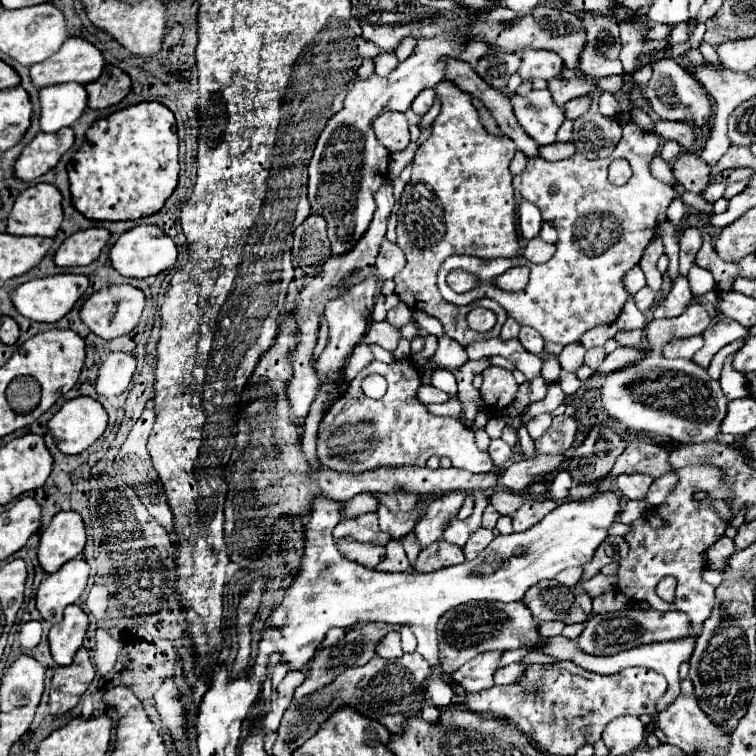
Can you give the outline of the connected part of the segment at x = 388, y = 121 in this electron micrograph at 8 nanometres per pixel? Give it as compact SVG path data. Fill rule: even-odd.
M384 112L374 120L374 132L376 138L390 150L402 150L410 142L410 130L406 116L402 112Z

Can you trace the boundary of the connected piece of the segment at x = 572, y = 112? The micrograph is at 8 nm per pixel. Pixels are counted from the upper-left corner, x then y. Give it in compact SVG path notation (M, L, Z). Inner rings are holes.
M580 96L580 98L574 98L570 102L564 104L564 112L566 112L566 118L568 120L576 120L578 116L586 114L588 112L588 106L590 106L590 100L586 96Z

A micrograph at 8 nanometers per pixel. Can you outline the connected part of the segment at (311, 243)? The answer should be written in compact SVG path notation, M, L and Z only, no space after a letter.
M310 214L294 232L292 258L294 262L304 262L302 270L312 270L318 274L324 262L330 258L330 242L328 242L326 220L318 214Z

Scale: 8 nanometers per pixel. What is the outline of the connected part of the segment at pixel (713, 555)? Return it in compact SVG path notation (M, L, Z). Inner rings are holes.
M722 536L722 540L714 542L714 546L710 546L710 548L706 550L708 568L712 568L712 570L720 570L720 568L726 564L726 560L728 560L728 556L730 556L732 552L736 552L736 544L734 544L734 540L728 538L728 536Z

